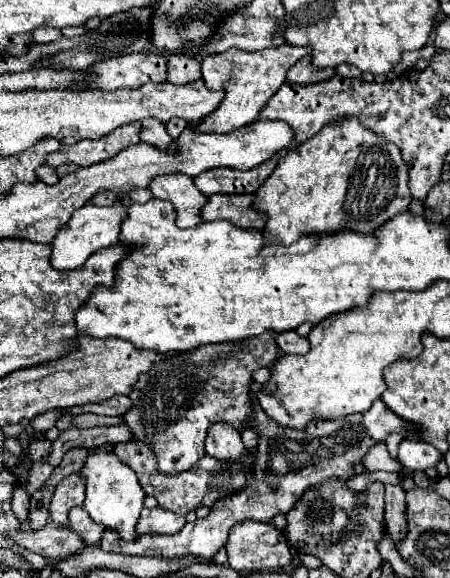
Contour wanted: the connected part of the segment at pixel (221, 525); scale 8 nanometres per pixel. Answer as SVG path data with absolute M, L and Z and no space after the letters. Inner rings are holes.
M380 399L366 413L354 413L354 415L348 415L346 419L324 421L324 423L316 423L316 425L310 423L310 427L304 427L302 431L290 431L288 427L278 427L276 423L270 423L270 419L262 411L262 407L256 405L254 411L252 411L250 429L258 435L258 449L256 449L256 463L254 463L252 479L242 491L222 499L222 503L218 503L218 507L210 509L208 517L198 519L194 523L186 523L184 529L178 535L142 535L142 537L136 537L134 541L128 543L128 541L120 539L120 535L114 529L106 529L104 535L102 535L100 547L106 549L106 551L118 551L118 553L130 553L130 555L162 555L162 557L168 557L168 559L172 559L172 557L176 559L178 555L202 555L206 559L212 559L216 555L216 551L226 545L228 531L236 523L242 523L242 521L270 523L278 513L288 513L302 499L304 491L318 487L320 483L330 481L334 477L336 479L352 477L356 463L360 463L366 457L368 449L378 445L378 443L386 443L386 437L390 433L400 433L402 439L416 437L414 427L410 423L406 423L404 419L400 419L396 413L392 413Z

